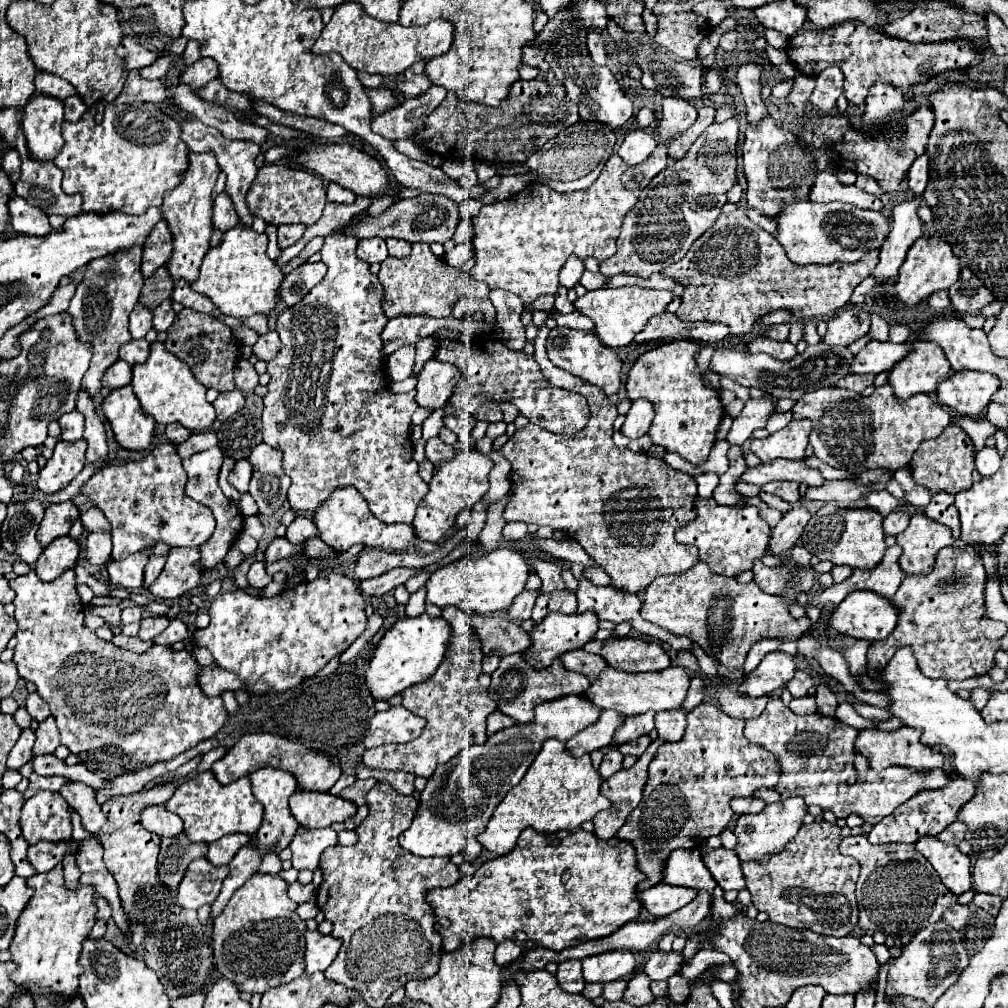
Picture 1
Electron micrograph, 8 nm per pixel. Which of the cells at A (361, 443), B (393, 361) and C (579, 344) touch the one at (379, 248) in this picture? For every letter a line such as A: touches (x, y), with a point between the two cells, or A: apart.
A: touches (360, 256)
B: apart
C: apart

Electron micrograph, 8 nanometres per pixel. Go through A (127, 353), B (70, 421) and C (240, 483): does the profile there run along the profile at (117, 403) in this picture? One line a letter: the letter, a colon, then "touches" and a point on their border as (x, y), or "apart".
A: apart
B: apart
C: apart

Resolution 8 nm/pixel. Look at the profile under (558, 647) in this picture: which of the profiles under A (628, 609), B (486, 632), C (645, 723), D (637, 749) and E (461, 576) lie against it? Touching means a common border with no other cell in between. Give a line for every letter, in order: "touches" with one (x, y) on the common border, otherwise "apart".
A: touches (590, 610)
B: touches (531, 643)
C: apart
D: apart
E: apart

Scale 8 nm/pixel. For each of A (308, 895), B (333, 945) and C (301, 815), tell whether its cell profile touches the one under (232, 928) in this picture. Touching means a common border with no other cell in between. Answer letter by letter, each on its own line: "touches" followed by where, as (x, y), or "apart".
A: touches (290, 897)
B: touches (304, 952)
C: apart

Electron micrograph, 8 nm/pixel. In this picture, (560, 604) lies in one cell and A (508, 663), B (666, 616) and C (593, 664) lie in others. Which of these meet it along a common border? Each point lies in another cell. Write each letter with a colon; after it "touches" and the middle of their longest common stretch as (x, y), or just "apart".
A: apart
B: apart
C: apart

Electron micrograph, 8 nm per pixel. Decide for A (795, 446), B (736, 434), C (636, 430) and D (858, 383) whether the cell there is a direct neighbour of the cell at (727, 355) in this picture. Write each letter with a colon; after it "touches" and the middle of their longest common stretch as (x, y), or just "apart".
A: apart
B: touches (772, 395)
C: apart
D: touches (842, 377)

